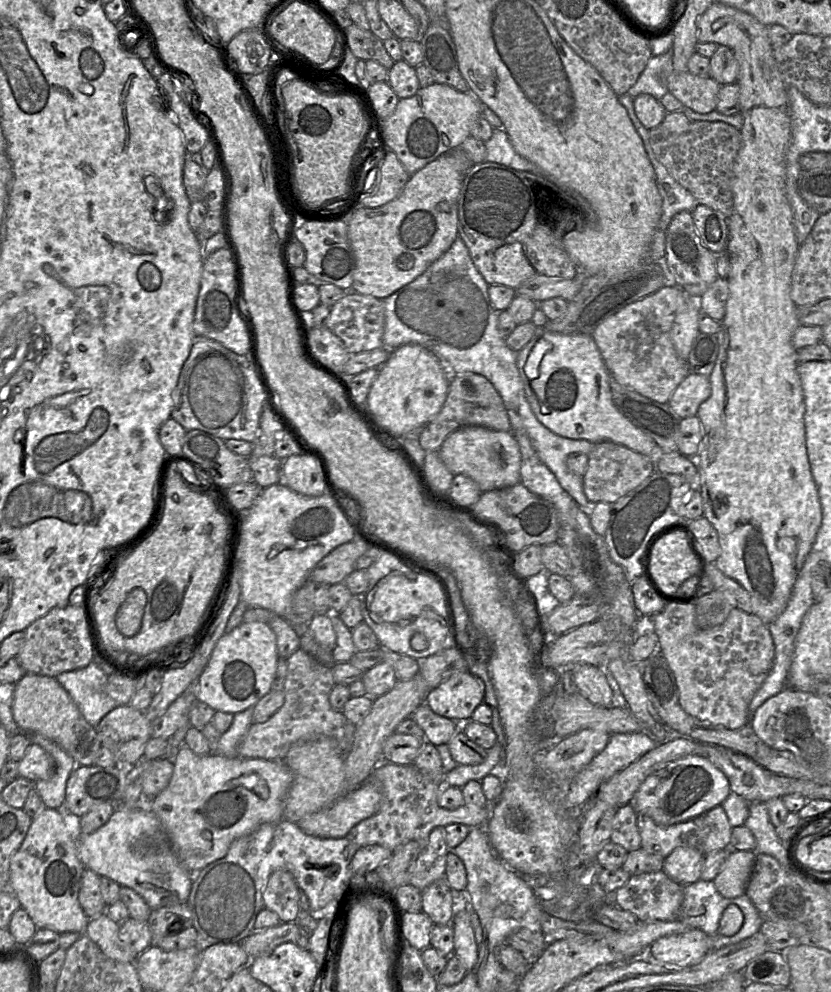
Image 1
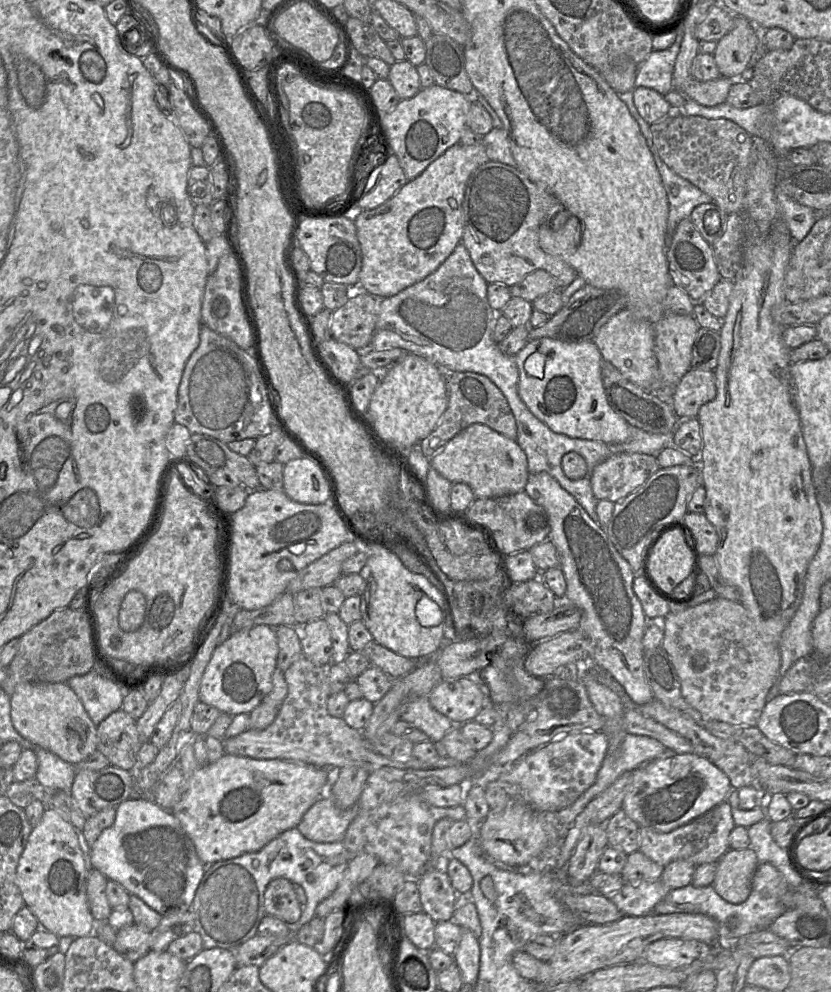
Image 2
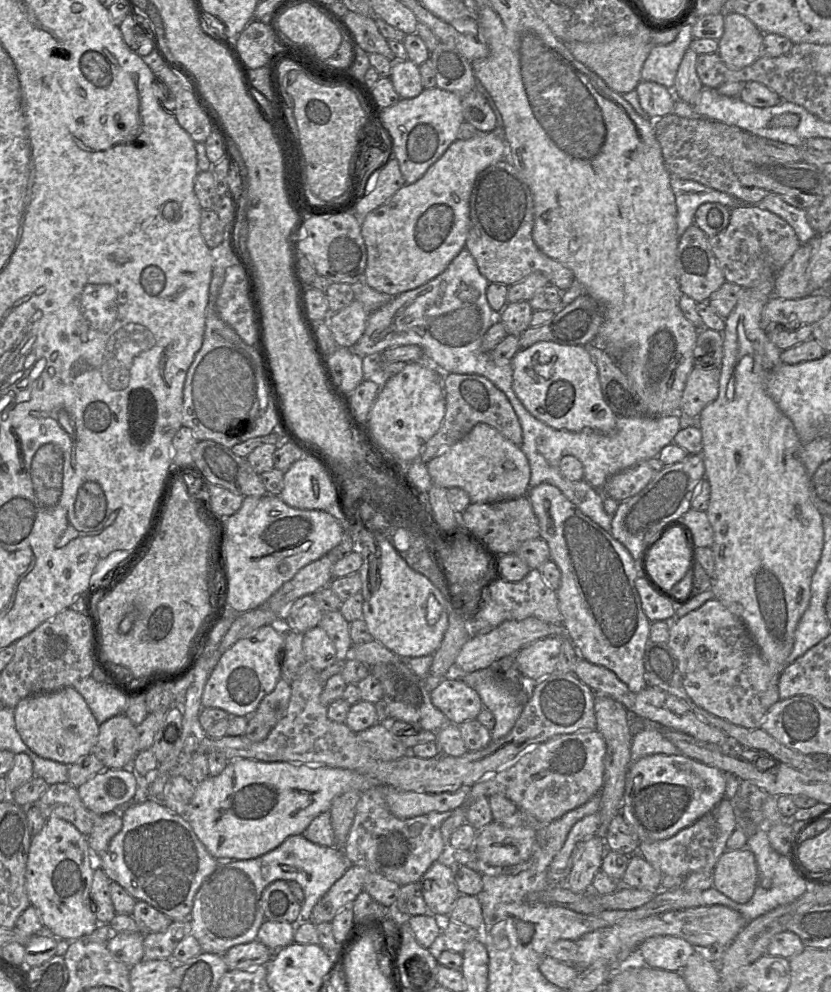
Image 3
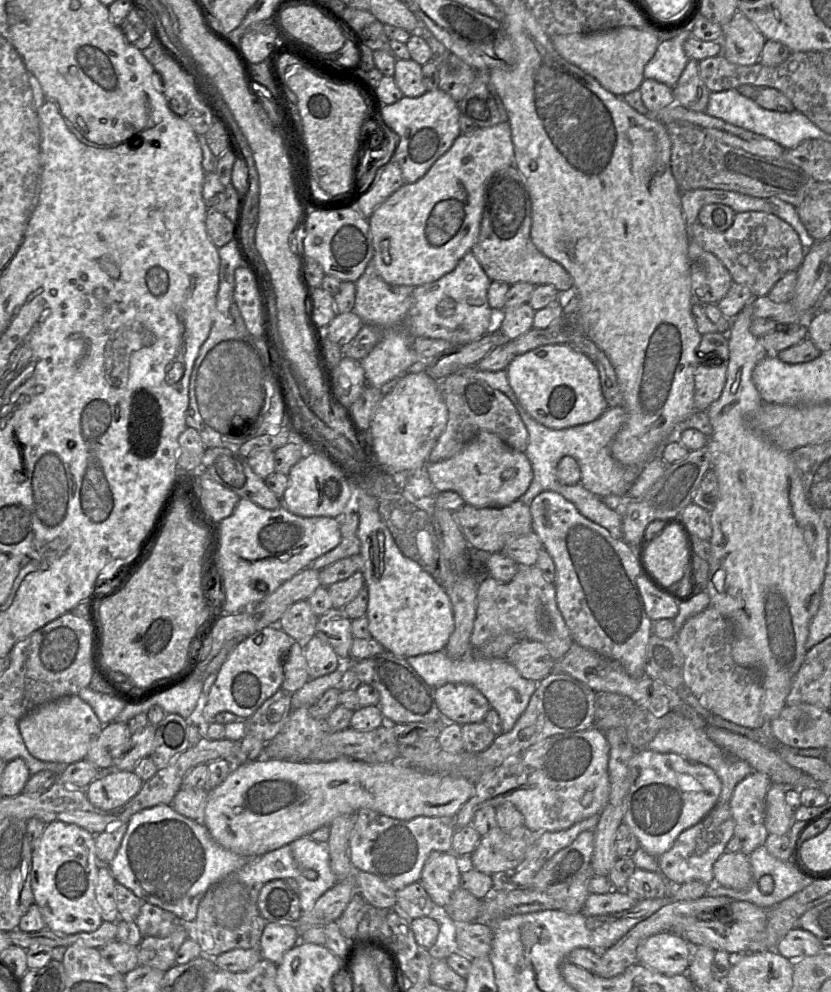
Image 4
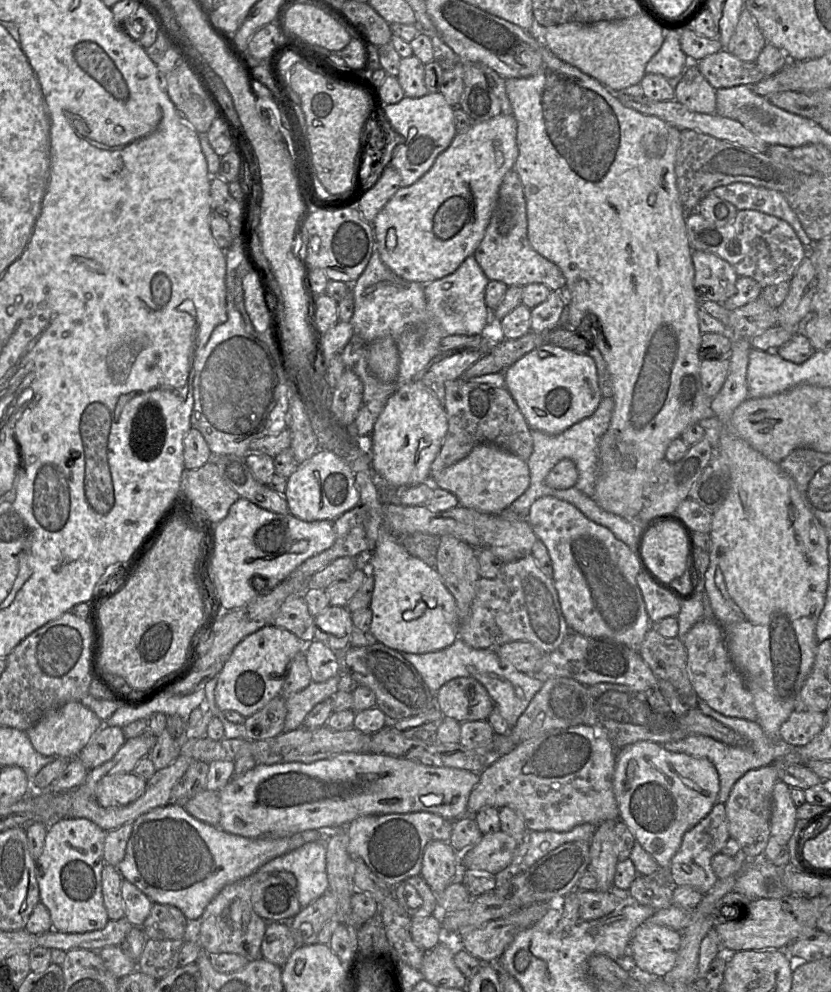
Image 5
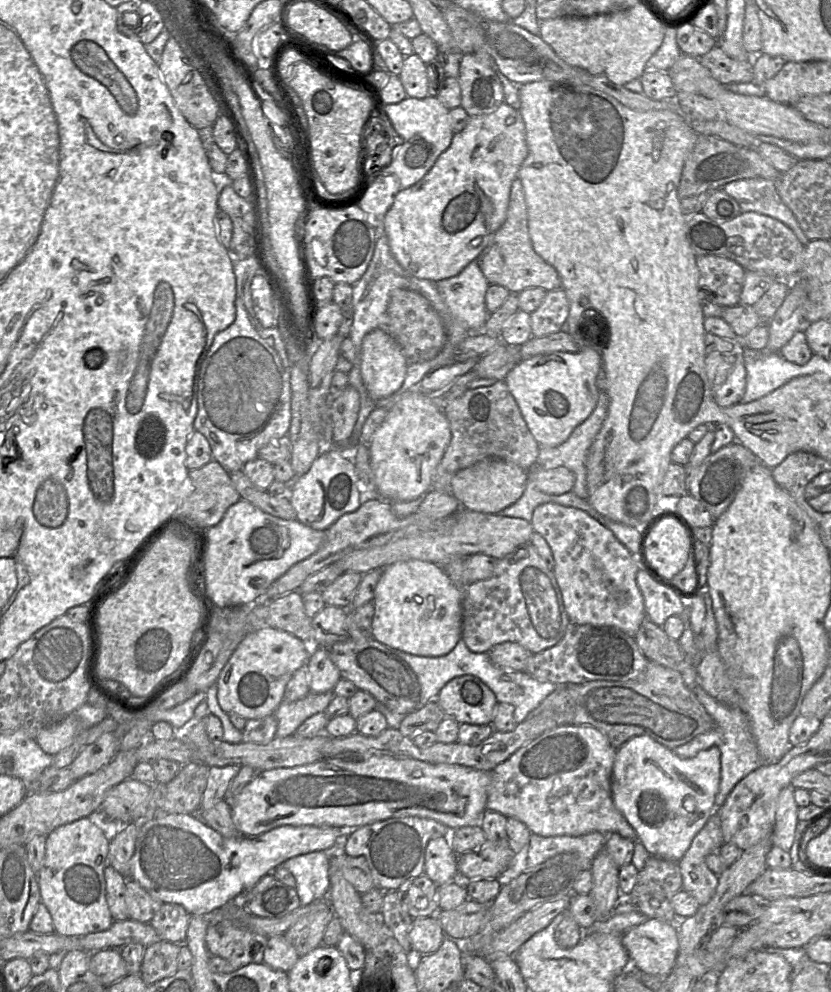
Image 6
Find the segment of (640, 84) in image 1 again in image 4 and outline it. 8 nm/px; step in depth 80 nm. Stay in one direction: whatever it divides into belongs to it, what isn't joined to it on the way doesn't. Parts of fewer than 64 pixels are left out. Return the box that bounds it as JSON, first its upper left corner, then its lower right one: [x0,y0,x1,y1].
[644,25,691,87]

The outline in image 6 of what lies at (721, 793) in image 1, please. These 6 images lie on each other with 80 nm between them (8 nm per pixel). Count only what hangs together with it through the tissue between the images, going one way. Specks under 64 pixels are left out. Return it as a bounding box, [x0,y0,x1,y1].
[612,736,720,862]

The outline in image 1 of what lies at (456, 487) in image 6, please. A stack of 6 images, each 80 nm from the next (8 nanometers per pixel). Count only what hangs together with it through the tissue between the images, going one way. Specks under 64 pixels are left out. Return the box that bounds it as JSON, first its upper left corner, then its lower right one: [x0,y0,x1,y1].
[439,426,521,492]

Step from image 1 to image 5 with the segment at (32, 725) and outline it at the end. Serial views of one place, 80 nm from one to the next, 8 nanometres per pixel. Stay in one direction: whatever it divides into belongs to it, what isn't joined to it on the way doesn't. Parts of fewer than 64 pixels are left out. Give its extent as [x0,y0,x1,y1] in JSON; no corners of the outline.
[26,701,103,758]

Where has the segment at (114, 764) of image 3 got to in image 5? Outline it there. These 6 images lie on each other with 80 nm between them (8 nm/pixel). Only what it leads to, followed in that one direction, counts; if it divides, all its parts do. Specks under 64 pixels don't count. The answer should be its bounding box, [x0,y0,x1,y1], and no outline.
[77,725,126,769]

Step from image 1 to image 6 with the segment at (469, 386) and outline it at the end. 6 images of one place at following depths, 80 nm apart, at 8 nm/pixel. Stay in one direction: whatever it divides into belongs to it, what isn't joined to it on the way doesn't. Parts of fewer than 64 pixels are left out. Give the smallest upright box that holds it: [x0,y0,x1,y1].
[431,380,539,495]

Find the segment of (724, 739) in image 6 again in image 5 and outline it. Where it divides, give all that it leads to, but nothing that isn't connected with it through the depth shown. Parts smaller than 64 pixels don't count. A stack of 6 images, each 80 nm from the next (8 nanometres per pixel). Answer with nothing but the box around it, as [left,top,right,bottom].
[663,699,800,804]

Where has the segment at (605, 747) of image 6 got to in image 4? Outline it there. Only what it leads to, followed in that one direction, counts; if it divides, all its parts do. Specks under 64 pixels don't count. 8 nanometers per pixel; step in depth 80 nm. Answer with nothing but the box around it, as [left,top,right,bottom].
[454,727,610,835]

